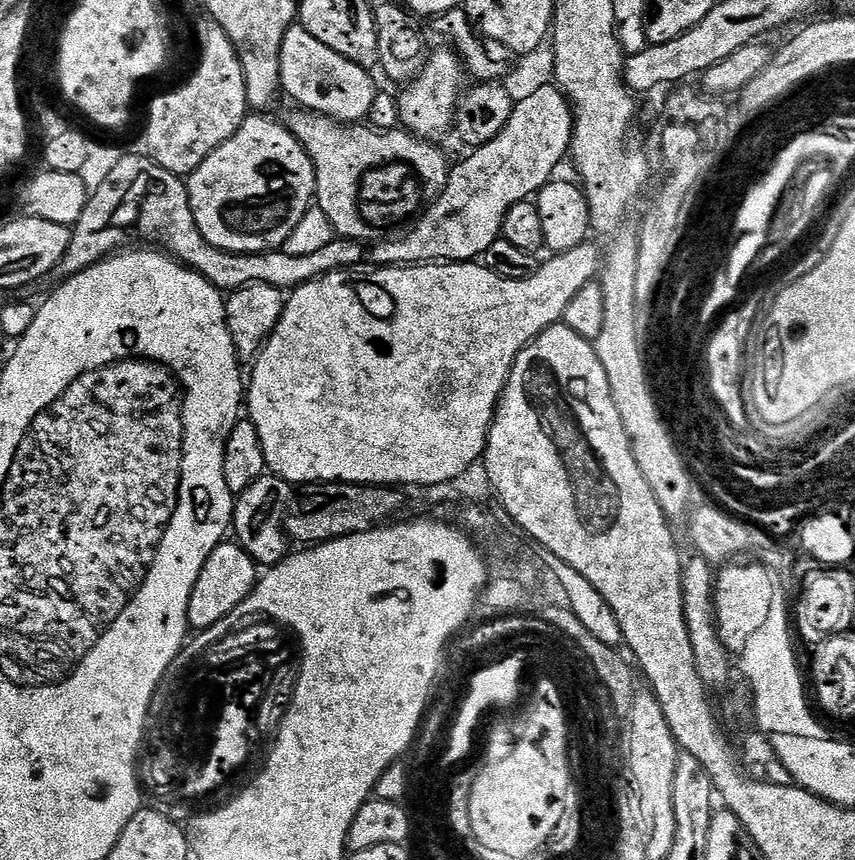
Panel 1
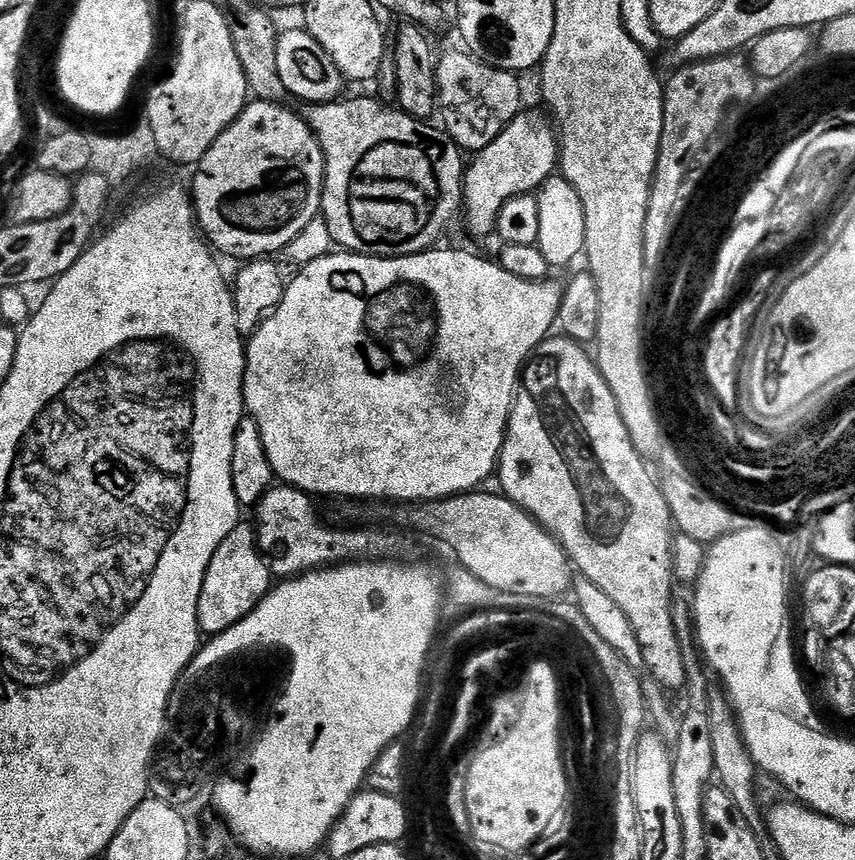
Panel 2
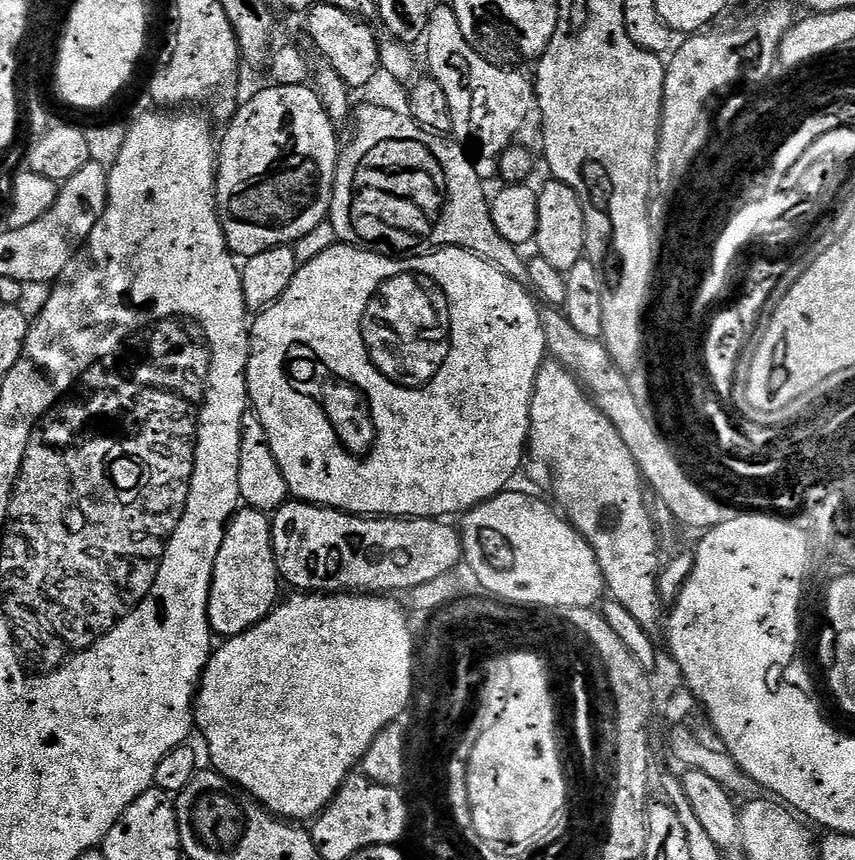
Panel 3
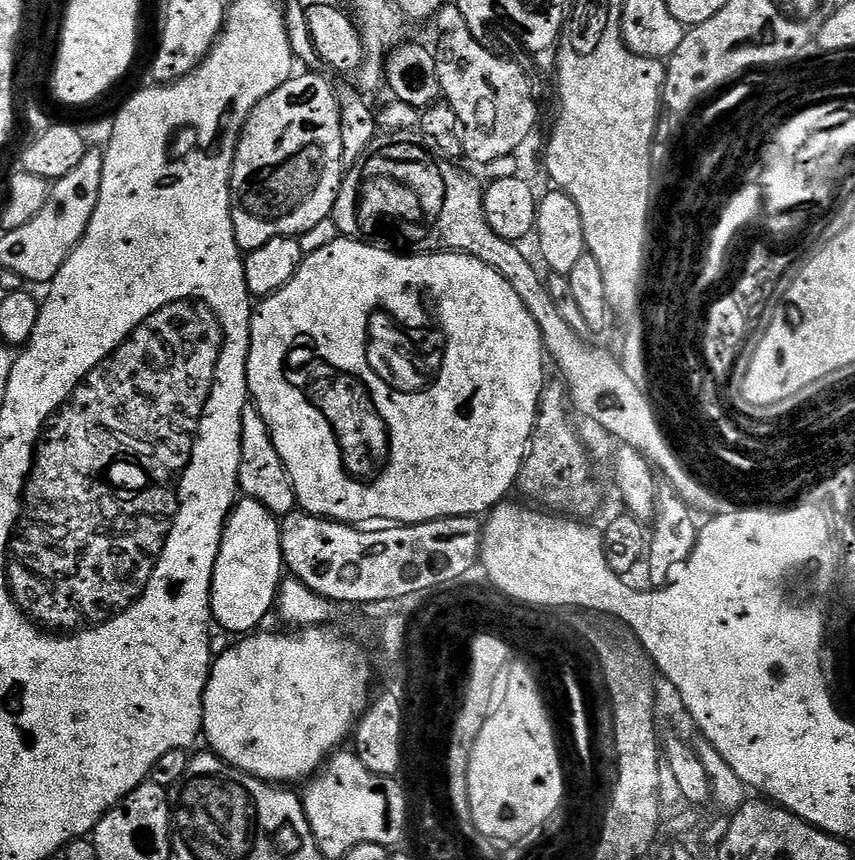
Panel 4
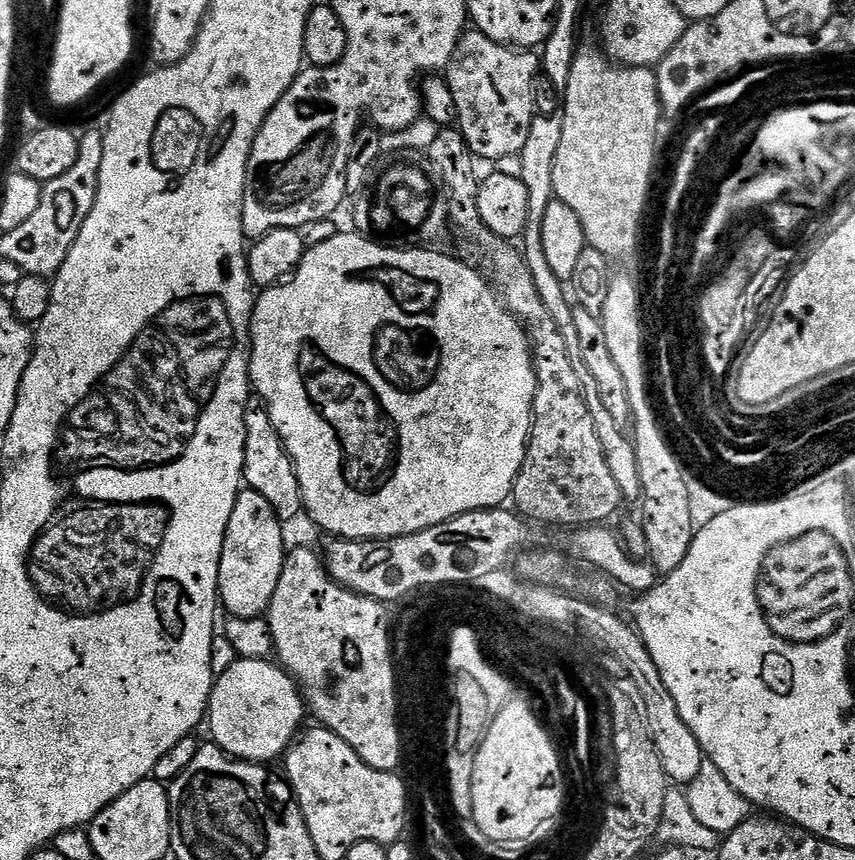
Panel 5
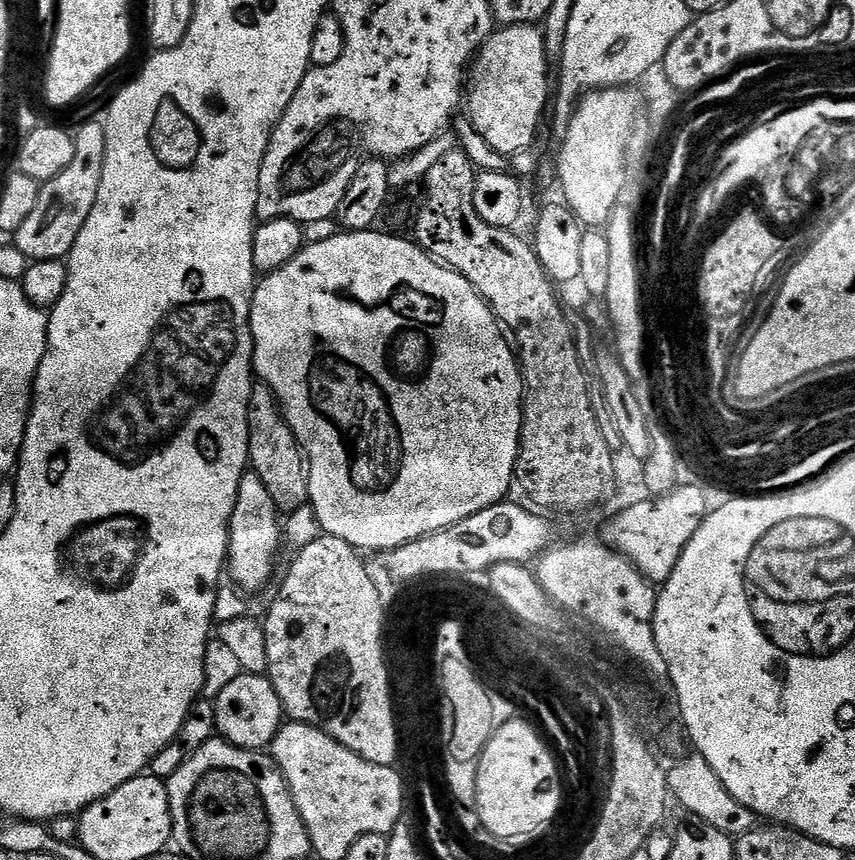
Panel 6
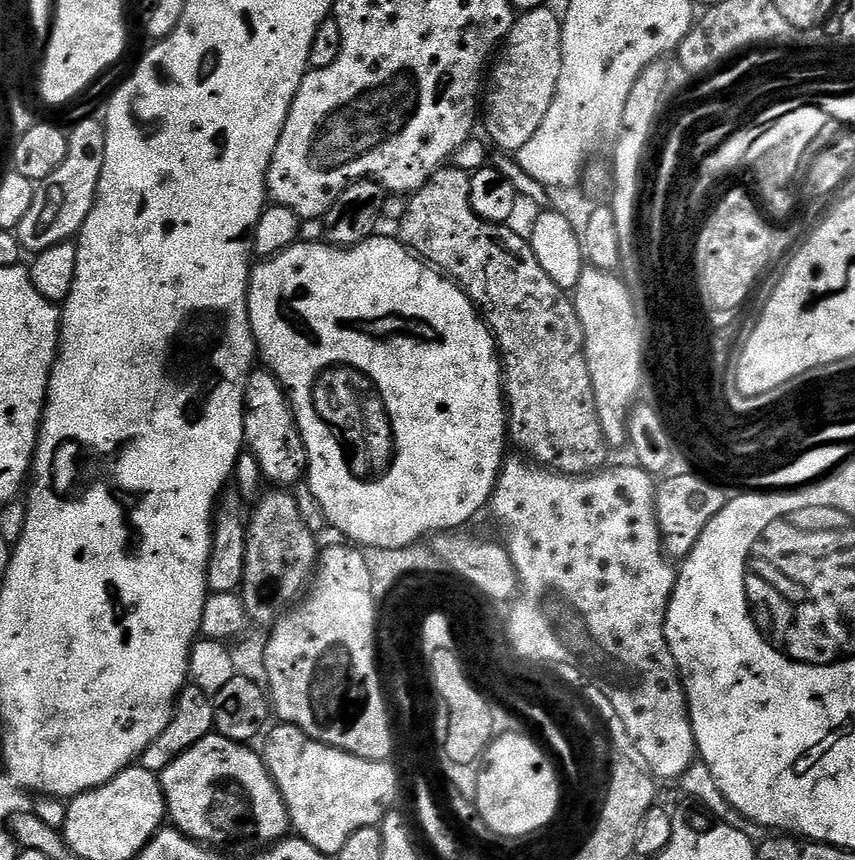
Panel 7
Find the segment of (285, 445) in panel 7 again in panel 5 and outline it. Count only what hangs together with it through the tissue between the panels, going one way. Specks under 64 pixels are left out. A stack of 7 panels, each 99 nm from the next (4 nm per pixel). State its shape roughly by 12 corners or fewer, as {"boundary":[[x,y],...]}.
{"boundary":[[261,396],[248,398],[244,484],[282,522],[304,512],[298,474]]}

